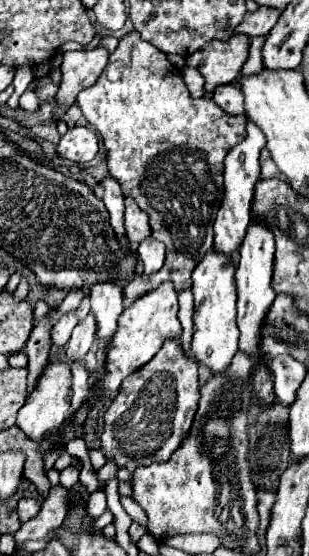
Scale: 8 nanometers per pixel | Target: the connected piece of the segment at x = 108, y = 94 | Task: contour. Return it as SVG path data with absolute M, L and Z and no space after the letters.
M131 32L127 36L121 38L117 50L109 56L109 64L105 66L105 72L101 74L101 80L97 80L97 84L93 84L93 88L85 88L85 92L81 92L81 96L77 96L77 104L81 106L83 110L83 116L87 118L87 122L101 134L103 142L105 142L105 148L107 148L107 166L109 166L109 174L121 184L121 190L125 196L133 196L133 200L137 200L139 208L147 212L149 216L149 224L151 224L151 230L153 230L153 238L161 240L165 246L167 246L167 258L165 258L165 264L159 272L155 274L149 274L147 276L147 282L141 282L141 274L135 274L133 280L129 280L123 288L123 302L135 302L137 298L141 298L143 294L159 288L159 284L163 282L173 282L175 290L181 292L185 288L191 288L191 272L193 268L201 262L201 256L205 256L205 252L209 252L209 248L213 248L213 220L215 220L215 214L217 214L217 208L223 200L223 160L225 160L225 154L229 152L229 148L233 148L233 144L237 144L237 140L243 140L245 138L245 114L241 116L229 116L225 114L213 100L205 100L205 98L197 98L193 100L189 96L189 90L183 82L183 76L181 76L181 70L177 66L173 66L165 54L161 54L157 48L153 48L153 44L141 40L141 36L137 32Z

